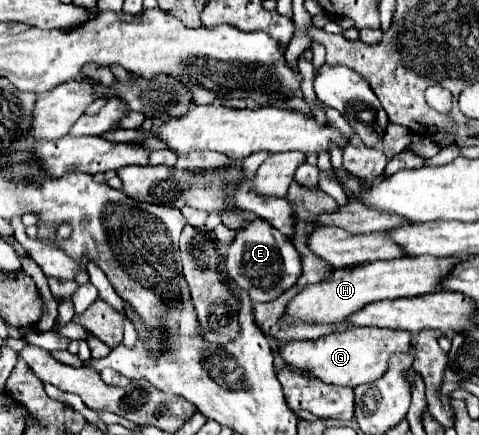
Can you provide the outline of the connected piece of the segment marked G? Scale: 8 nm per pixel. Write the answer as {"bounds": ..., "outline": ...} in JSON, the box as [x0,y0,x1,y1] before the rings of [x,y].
{"bounds":[280,328,412,386],"outline":[[[350,328],[344,332],[332,332],[318,340],[300,340],[300,342],[286,342],[280,346],[280,358],[286,364],[302,368],[316,378],[340,384],[340,386],[358,386],[372,382],[384,374],[388,358],[394,352],[402,352],[410,348],[412,334],[404,330],[384,330],[384,328]]]}

